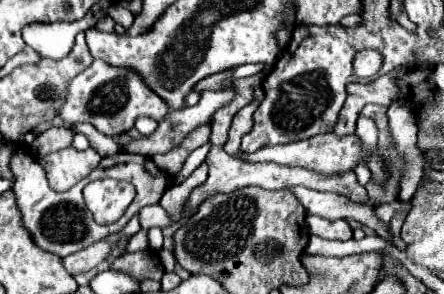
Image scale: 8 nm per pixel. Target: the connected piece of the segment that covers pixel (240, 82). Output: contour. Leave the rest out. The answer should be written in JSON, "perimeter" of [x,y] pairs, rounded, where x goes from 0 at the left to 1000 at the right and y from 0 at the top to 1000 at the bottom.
{"perimeter":[[[563,259],[563,265],[536,265],[527,279],[527,333],[491,367],[473,415],[477,415],[477,463],[473,463],[473,483],[477,483],[477,503],[468,517],[468,537],[464,537],[464,558],[473,565],[473,592],[468,592],[468,612],[446,633],[432,660],[428,660],[428,680],[419,687],[428,721],[437,728],[441,721],[441,701],[450,701],[450,673],[459,673],[459,660],[486,660],[486,653],[523,653],[532,639],[550,639],[550,633],[586,633],[586,639],[604,639],[604,646],[635,646],[635,639],[653,639],[653,633],[685,633],[685,639],[703,639],[703,646],[734,646],[734,653],[757,653],[757,660],[770,660],[770,667],[784,667],[788,680],[797,687],[811,687],[811,694],[824,694],[829,680],[829,660],[820,646],[820,633],[806,626],[802,612],[802,592],[788,578],[788,585],[775,585],[775,592],[752,592],[752,599],[730,599],[730,592],[712,592],[707,578],[689,578],[689,571],[676,571],[676,565],[640,565],[640,558],[622,558],[622,551],[550,551],[550,544],[536,544],[536,537],[523,537],[518,524],[505,517],[505,490],[509,490],[509,469],[514,469],[514,429],[527,401],[527,388],[554,361],[568,333],[572,333],[572,293],[586,293],[595,272],[595,259]]]}

